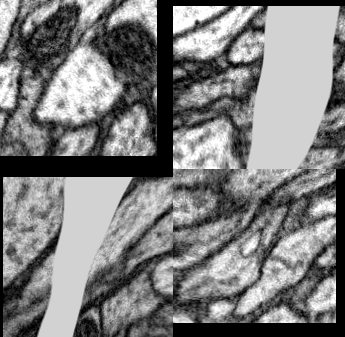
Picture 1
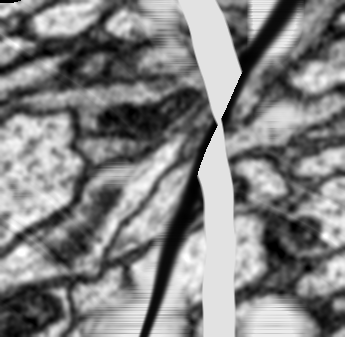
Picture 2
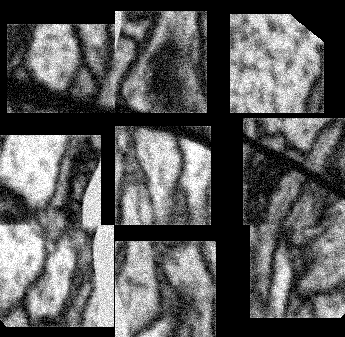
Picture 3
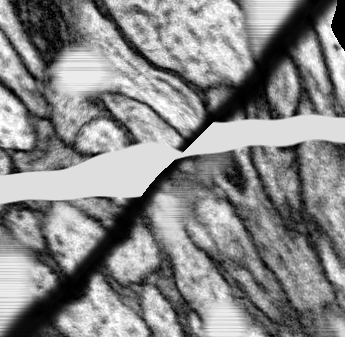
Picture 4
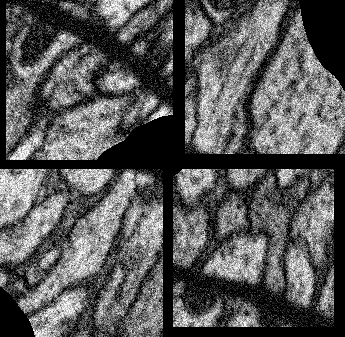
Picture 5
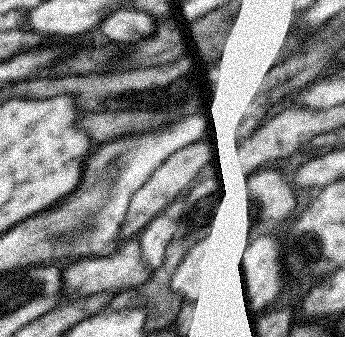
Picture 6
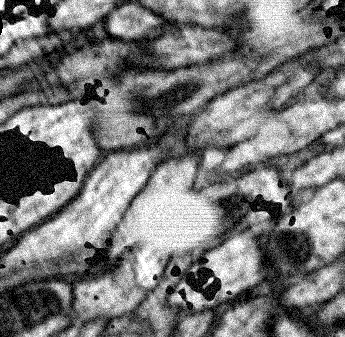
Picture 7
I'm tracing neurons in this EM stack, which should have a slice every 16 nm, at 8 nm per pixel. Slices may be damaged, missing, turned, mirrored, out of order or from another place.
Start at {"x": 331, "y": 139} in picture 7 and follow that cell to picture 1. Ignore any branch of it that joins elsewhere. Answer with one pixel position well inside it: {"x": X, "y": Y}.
{"x": 330, "y": 259}

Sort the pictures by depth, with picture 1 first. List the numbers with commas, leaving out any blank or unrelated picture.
1, 7, 4, 5, 6, 2, 3

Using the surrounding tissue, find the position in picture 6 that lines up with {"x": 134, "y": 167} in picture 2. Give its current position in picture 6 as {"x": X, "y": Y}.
{"x": 147, "y": 138}

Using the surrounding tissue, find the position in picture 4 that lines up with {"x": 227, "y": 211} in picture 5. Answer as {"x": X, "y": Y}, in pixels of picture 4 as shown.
{"x": 21, "y": 231}

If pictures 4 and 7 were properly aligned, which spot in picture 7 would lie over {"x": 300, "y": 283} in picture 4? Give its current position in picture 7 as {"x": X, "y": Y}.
{"x": 283, "y": 43}

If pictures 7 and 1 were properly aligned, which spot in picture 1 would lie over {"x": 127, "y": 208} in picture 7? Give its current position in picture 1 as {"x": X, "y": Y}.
{"x": 152, "y": 227}

